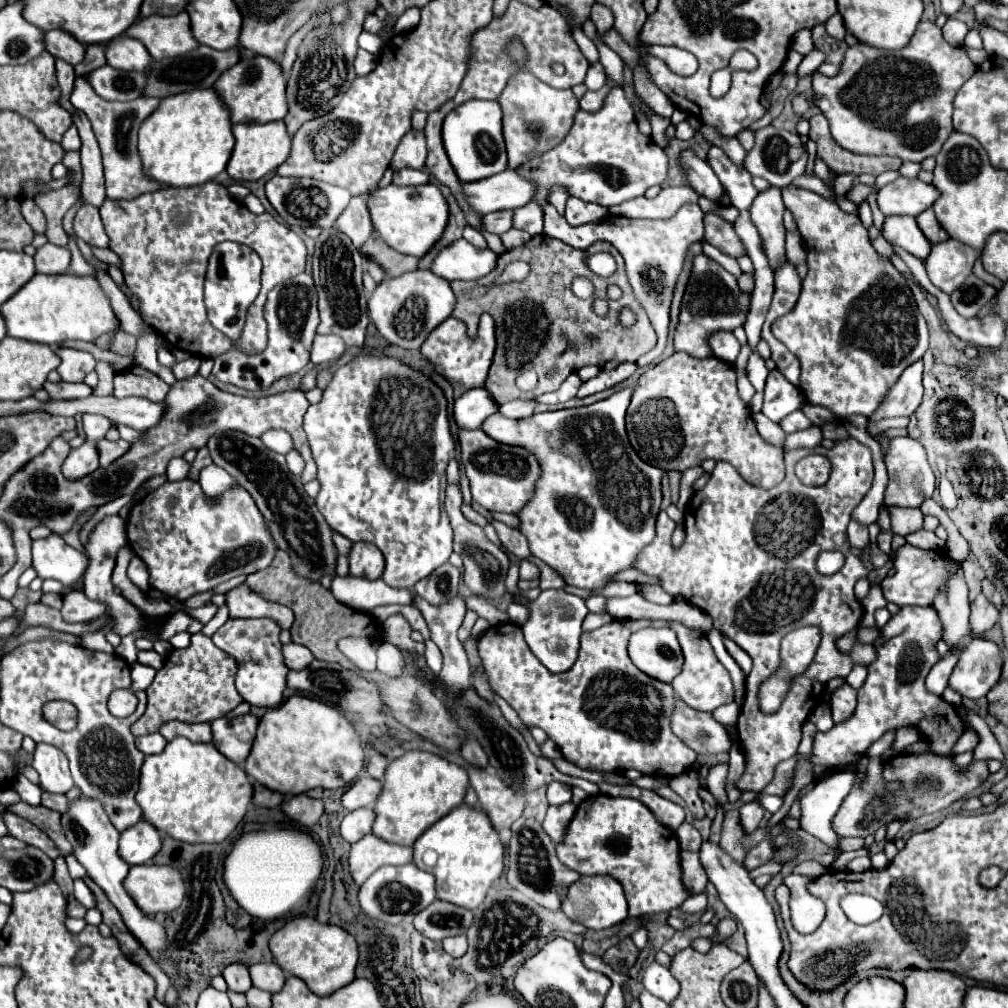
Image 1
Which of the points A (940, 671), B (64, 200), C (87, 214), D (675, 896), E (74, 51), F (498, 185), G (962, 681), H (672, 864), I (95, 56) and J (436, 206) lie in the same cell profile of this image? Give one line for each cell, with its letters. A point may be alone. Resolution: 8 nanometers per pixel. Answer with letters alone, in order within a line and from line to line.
A
B
C
D H
E
F
G
I
J

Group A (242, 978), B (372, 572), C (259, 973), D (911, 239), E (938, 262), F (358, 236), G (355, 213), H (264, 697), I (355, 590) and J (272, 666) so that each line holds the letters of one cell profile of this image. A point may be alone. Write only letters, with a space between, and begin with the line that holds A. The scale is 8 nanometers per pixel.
A
B
C
D
E
F G
H J
I

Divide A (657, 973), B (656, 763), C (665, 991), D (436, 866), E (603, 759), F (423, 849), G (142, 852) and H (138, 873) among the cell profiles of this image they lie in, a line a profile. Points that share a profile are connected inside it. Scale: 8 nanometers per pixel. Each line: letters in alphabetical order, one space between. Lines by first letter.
A C
B E
D F
G
H

